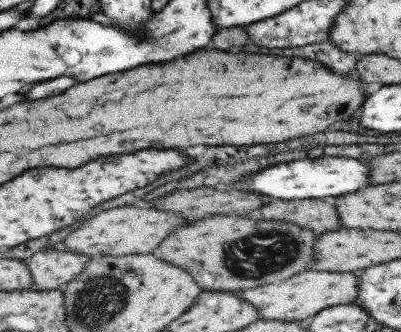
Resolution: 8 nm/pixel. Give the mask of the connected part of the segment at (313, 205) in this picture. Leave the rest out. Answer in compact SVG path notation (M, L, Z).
M274 200L260 210L260 220L284 220L292 222L300 228L308 228L316 234L336 230L338 218L334 212L334 206L322 202L322 200Z

